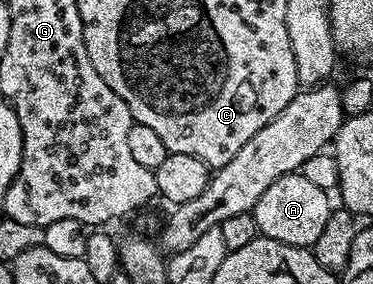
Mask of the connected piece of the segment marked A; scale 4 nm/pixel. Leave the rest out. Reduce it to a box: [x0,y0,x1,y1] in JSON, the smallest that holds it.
[251,171,334,249]

